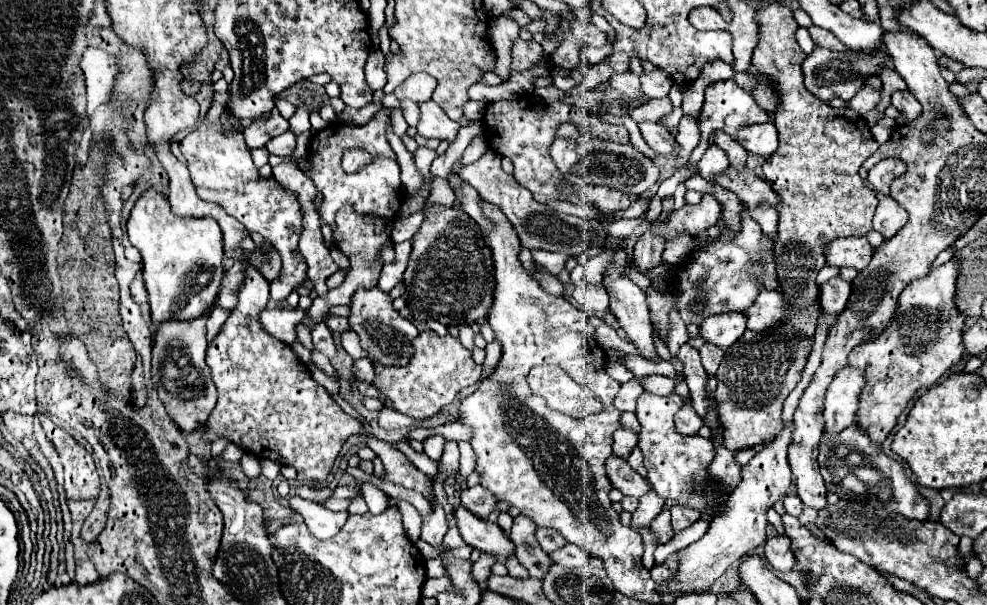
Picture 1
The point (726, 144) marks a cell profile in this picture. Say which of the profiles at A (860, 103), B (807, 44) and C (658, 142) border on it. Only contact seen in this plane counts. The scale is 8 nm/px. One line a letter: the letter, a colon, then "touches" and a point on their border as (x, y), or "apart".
A: apart
B: apart
C: apart

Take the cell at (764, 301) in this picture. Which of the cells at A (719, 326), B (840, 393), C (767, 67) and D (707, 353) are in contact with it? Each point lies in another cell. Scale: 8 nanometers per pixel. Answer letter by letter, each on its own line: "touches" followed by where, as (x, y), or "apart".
A: touches (746, 320)
B: apart
C: touches (777, 324)
D: apart

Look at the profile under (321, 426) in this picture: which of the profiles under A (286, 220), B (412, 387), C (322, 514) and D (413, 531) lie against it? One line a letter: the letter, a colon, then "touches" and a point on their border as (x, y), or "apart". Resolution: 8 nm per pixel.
A: touches (269, 290)
B: apart
C: apart
D: apart

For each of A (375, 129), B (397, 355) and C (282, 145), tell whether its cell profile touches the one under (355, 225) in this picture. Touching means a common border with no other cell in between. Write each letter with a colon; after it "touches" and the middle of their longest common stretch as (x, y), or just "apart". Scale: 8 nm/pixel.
A: touches (357, 213)
B: touches (356, 289)
C: apart

